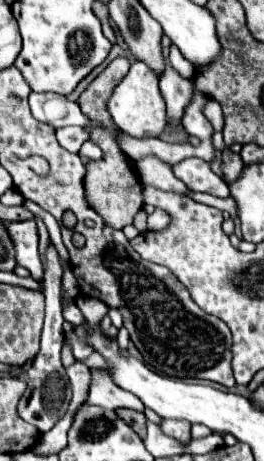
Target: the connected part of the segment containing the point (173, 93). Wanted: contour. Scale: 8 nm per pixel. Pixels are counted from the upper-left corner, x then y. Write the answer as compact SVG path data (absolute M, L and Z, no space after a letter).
M167 64L165 66L165 72L161 72L159 86L161 86L161 94L163 94L165 104L167 104L169 122L179 120L181 114L183 114L183 110L185 110L185 106L191 100L193 86L171 64Z

